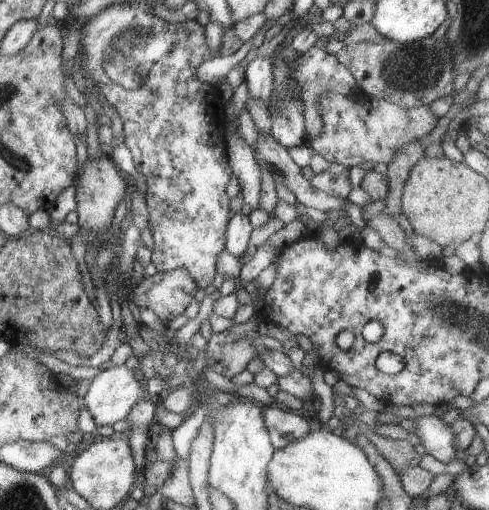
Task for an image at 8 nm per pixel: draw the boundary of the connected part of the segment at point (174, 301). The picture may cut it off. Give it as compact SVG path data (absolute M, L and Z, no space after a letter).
M186 270L156 273L153 276L146 275L139 284L133 286L132 307L135 310L151 309L167 327L170 322L183 314L185 309L191 305L191 301L193 301L198 289L199 287L195 283L194 278Z

